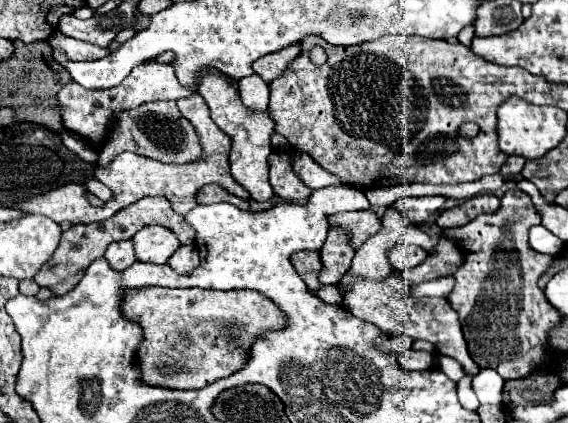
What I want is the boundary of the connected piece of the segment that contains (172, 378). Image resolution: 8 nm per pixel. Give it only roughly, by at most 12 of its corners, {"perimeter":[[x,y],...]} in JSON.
{"perimeter":[[127,288],[141,382],[199,390],[285,314],[255,290]]}

